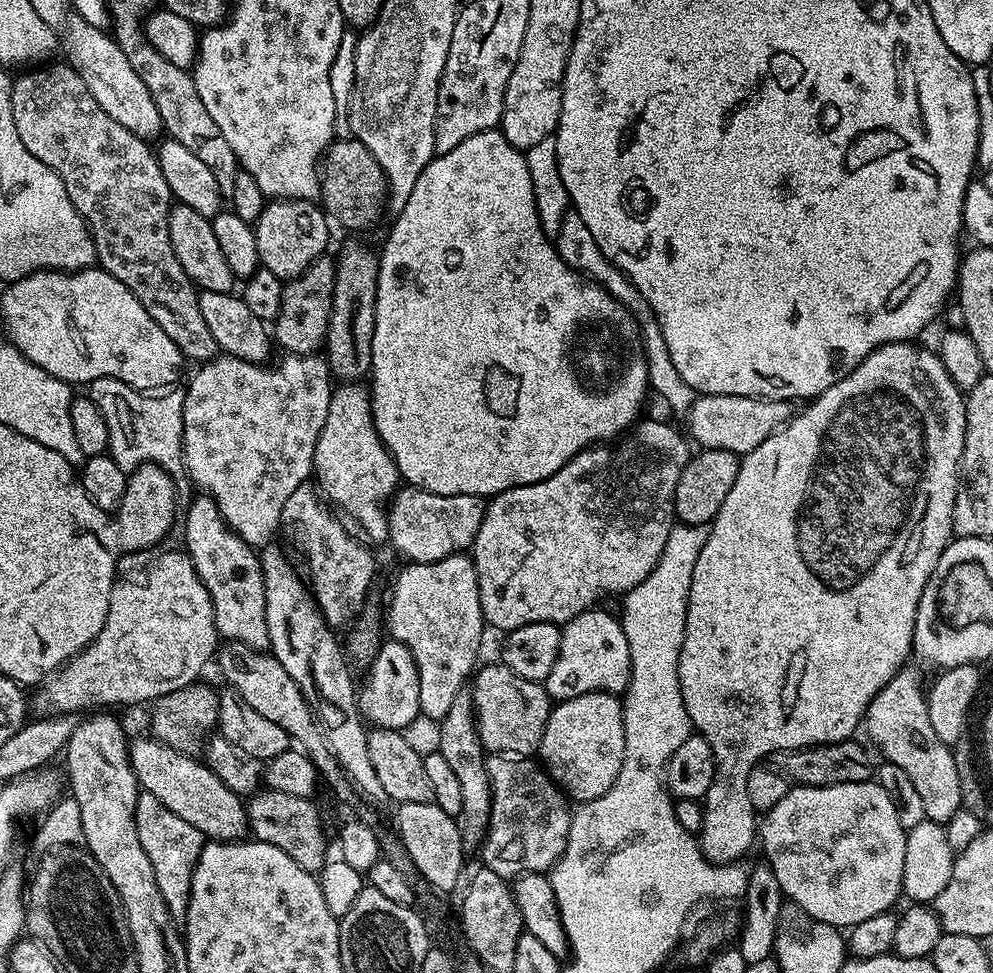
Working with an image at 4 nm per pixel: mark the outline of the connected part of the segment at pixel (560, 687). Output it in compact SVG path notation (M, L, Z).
M593 606L587 612L578 614L560 629L560 645L554 666L550 666L550 674L543 680L543 686L553 701L559 702L578 698L578 694L591 692L623 693L628 687L630 678L630 646L626 642L626 634L622 630L619 619L608 612L603 612L600 606Z

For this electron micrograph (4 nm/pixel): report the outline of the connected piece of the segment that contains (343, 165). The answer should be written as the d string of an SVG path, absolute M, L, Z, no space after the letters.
M336 138L324 151L320 162L319 203L325 213L348 228L362 228L372 224L383 212L386 212L388 183L382 166L355 138Z

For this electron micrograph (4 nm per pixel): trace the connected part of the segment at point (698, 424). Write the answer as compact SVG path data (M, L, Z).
M697 395L692 409L686 413L687 435L697 440L701 449L726 450L743 454L754 450L770 434L783 428L794 415L794 408L787 400L761 400L755 396Z

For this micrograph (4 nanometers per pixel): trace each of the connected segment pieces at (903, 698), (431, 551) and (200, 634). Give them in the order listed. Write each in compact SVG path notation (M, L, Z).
M905 666L878 690L878 694L870 702L862 721L863 731L868 731L870 739L876 743L878 751L884 755L883 759L887 763L898 766L910 778L910 783L914 785L914 790L922 797L924 815L936 824L947 825L948 819L955 812L961 811L960 788L958 769L955 766L953 749L949 745L943 744L934 734L934 726L930 726L930 714L928 713L928 702L926 699L925 685L920 685L920 676L911 666Z
M412 486L401 487L386 508L388 540L405 556L405 561L413 564L438 562L447 556L455 556L471 549L482 526L485 507L485 501L479 496L443 496L417 490Z
M179 551L166 552L158 557L148 569L143 569L145 572L141 580L120 578L113 583L110 610L106 610L106 626L98 630L98 638L91 640L83 652L72 657L39 685L40 693L37 694L36 700L45 708L45 713L80 714L83 708L92 708L95 704L147 705L201 679L200 671L207 666L208 659L213 659L217 651L218 633L212 599L206 586L202 586L196 576L187 551Z

